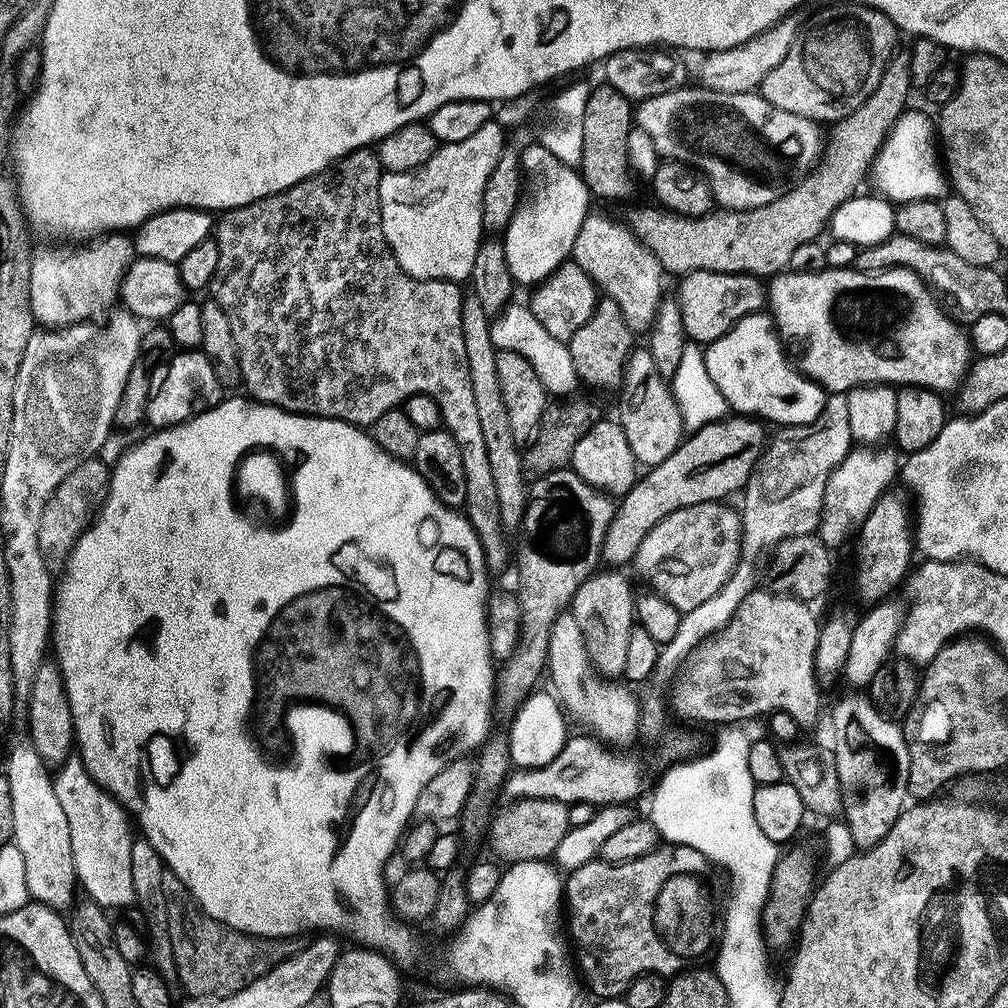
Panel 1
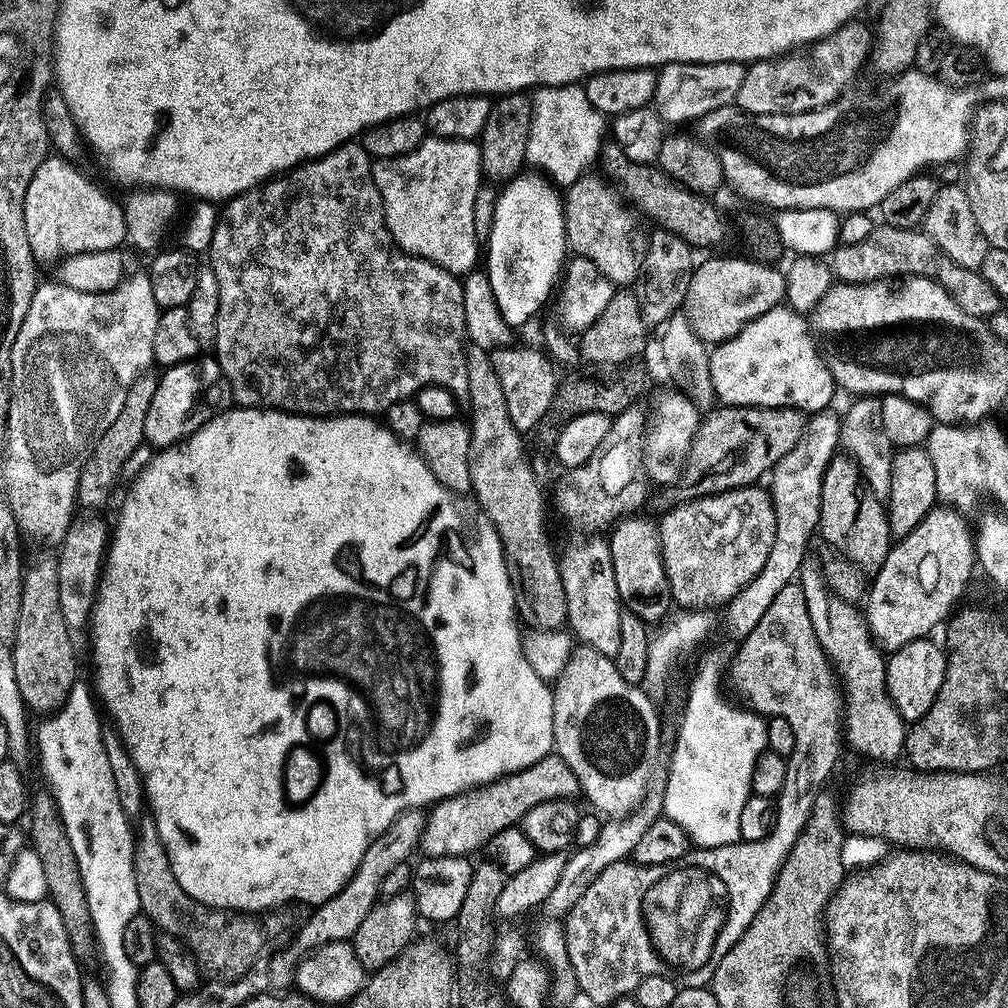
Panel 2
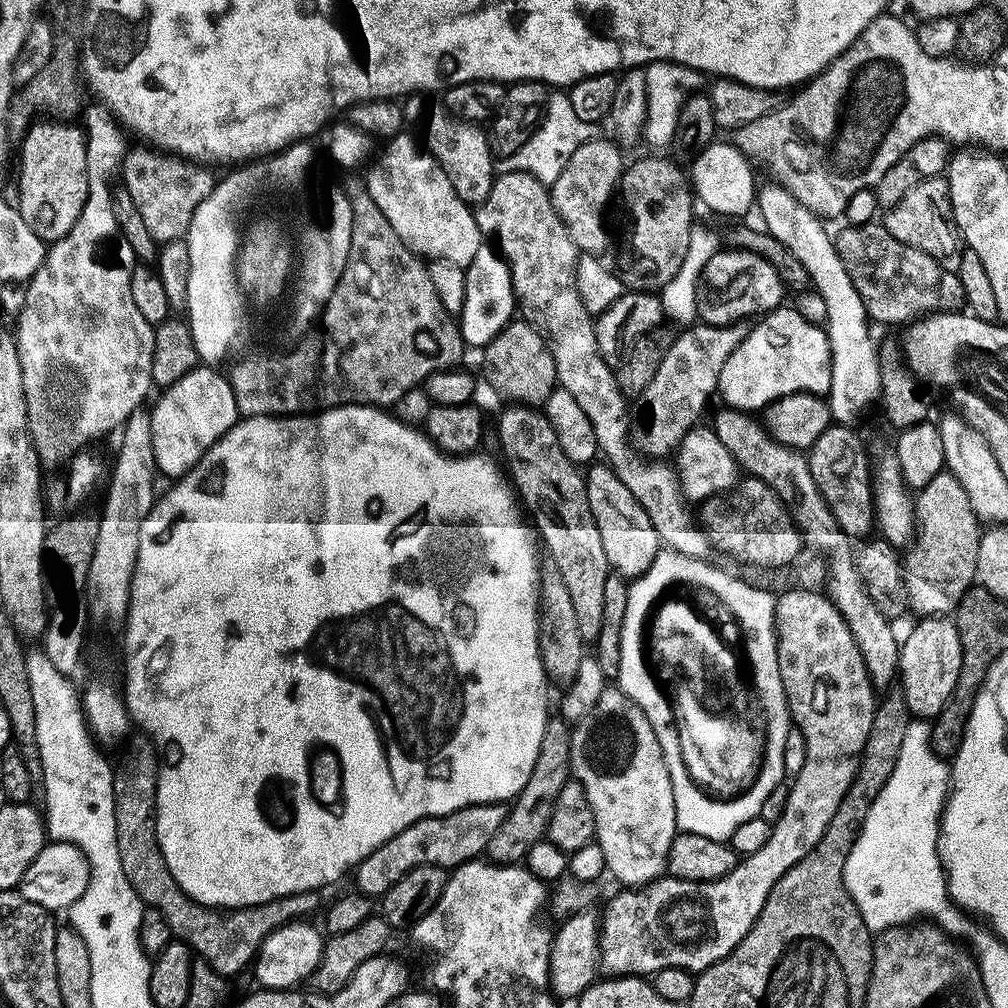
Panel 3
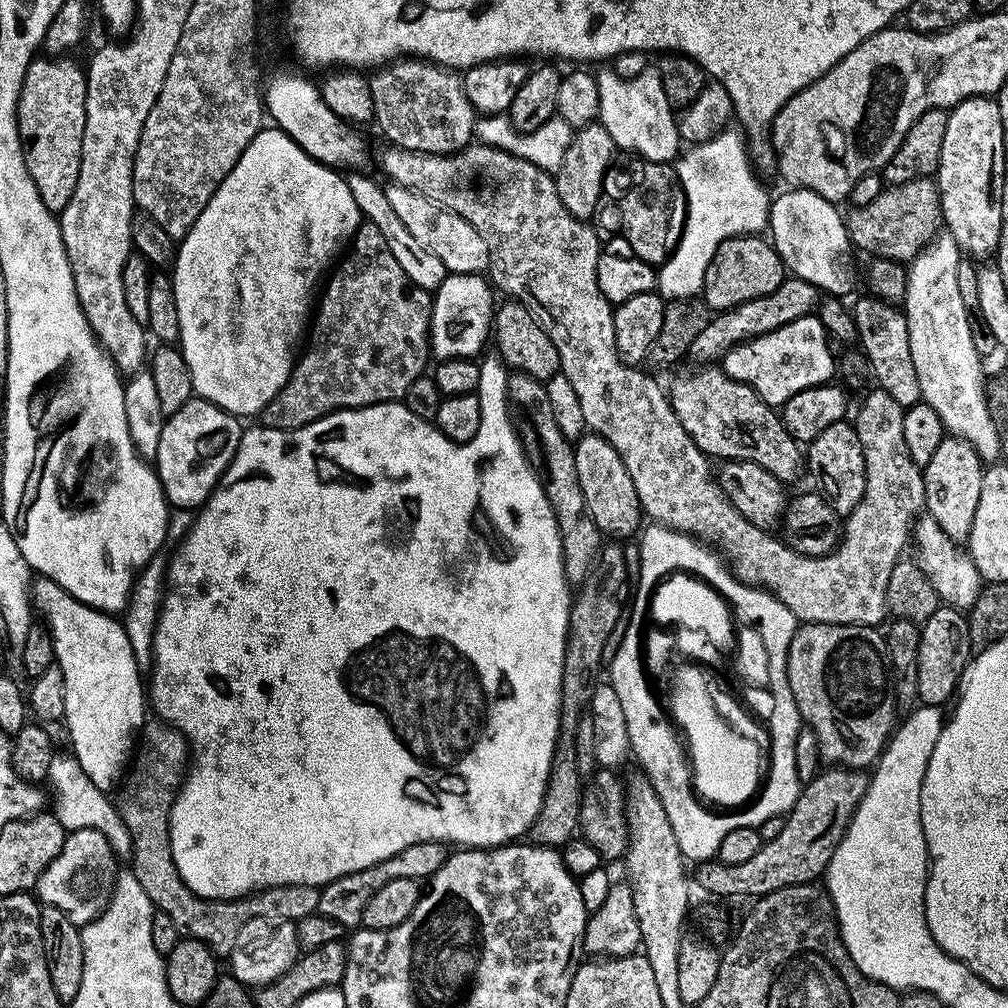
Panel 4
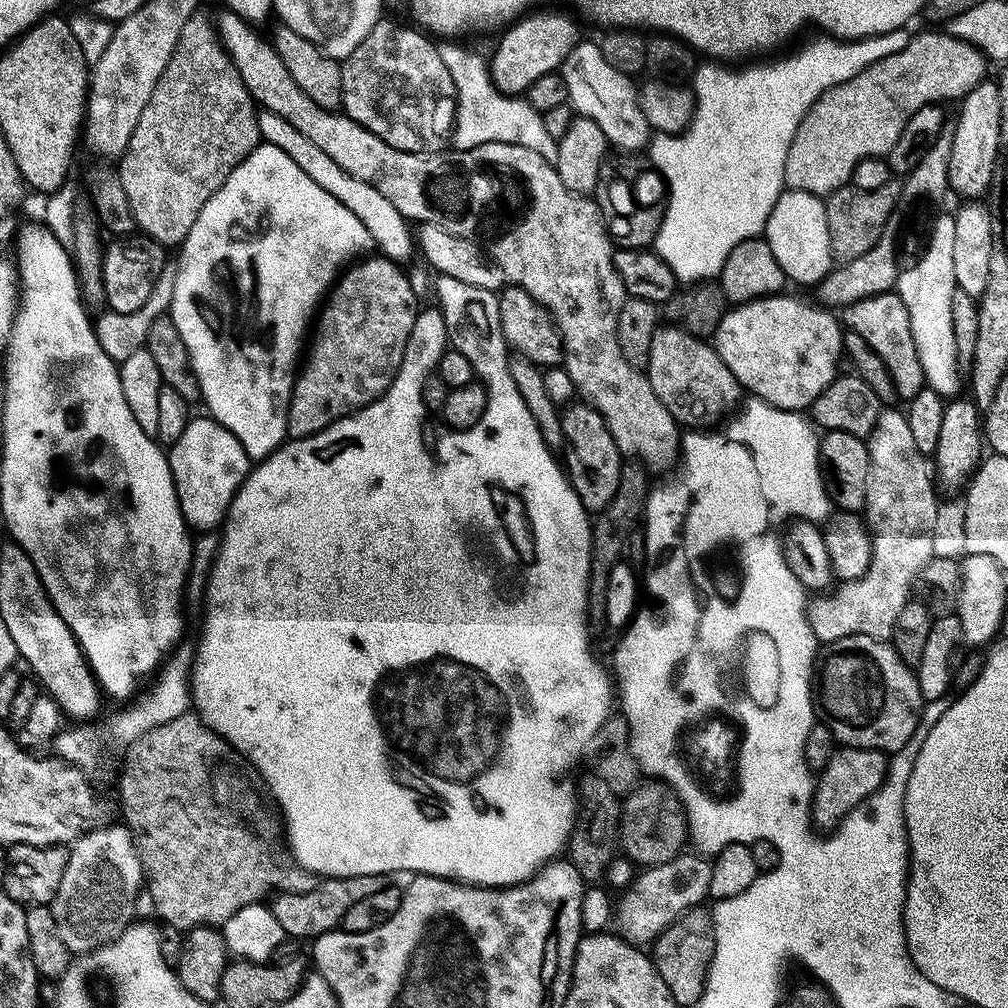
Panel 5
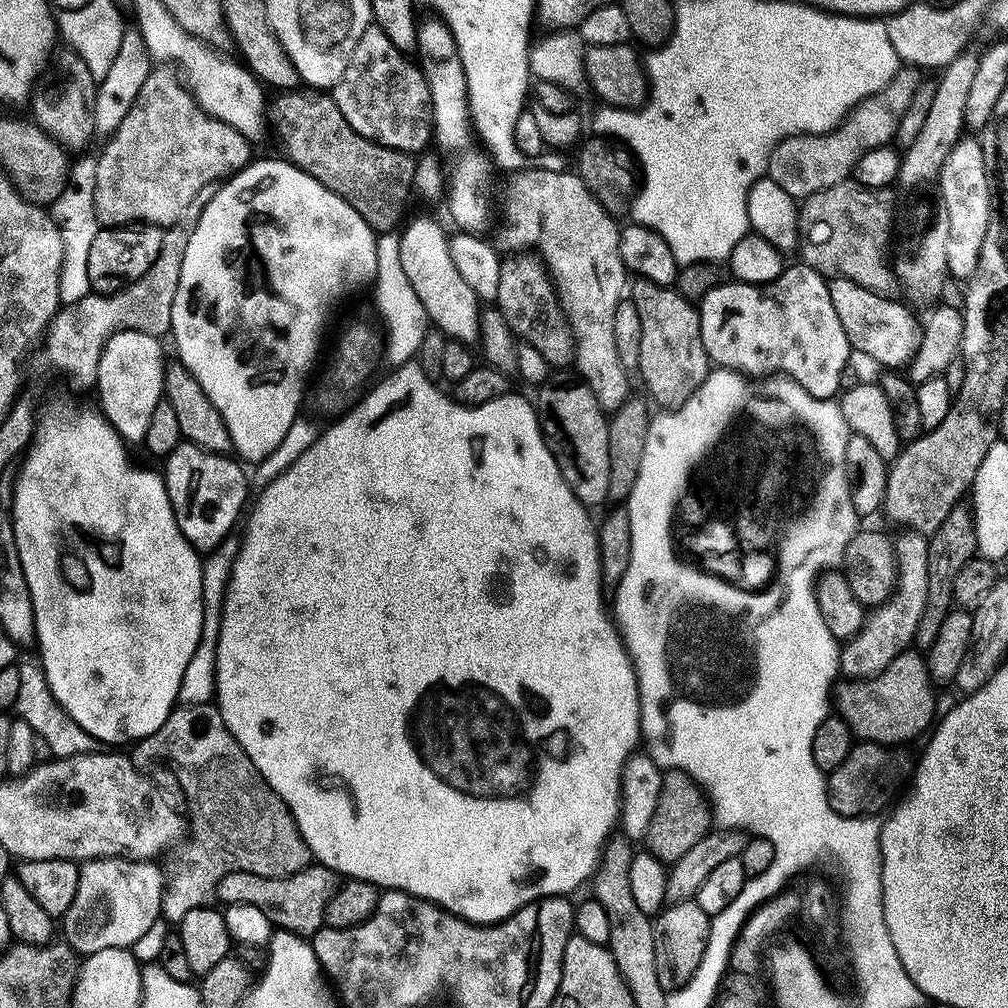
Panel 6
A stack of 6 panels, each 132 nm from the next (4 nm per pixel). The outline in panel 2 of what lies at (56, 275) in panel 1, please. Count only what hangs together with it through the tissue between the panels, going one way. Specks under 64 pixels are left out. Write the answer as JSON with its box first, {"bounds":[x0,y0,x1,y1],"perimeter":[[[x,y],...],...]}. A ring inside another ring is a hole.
{"bounds":[24,154,125,261],"perimeter":[[[52,154],[43,160],[38,170],[34,170],[34,178],[30,178],[24,221],[32,254],[37,261],[59,261],[63,256],[79,256],[81,252],[110,252],[125,243],[123,207],[117,201],[115,204],[90,177],[83,176],[76,168],[79,167],[73,161]]]}

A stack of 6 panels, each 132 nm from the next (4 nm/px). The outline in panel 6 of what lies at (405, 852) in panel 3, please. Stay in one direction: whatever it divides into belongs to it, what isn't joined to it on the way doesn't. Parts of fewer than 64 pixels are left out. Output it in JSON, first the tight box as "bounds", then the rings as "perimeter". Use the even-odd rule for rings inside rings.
{"bounds":[216,862,341,938],"perimeter":[[[313,862],[298,874],[289,876],[263,876],[253,872],[231,872],[218,882],[216,900],[221,905],[245,904],[262,910],[277,929],[292,932],[296,936],[311,938],[325,927],[326,908],[340,888],[341,877],[336,869]]]}

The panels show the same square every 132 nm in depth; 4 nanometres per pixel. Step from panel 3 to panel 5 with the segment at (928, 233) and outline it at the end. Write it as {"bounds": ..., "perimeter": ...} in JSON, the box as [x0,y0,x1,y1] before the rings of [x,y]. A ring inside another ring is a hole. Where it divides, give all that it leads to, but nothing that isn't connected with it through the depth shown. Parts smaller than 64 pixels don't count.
{"bounds":[824,182,901,262],"perimeter":[[[889,182],[886,186],[878,186],[878,190],[858,190],[851,186],[845,186],[833,192],[827,197],[824,209],[826,210],[826,222],[830,232],[832,243],[832,255],[837,261],[847,262],[866,254],[878,242],[890,214],[896,210],[896,203],[900,200],[901,185],[896,182]]]}

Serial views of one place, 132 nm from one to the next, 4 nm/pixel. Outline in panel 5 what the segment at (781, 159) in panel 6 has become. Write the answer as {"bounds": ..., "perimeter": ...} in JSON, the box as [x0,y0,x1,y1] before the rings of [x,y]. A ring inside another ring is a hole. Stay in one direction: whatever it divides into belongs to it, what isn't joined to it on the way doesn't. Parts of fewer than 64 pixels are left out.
{"bounds":[784,31,985,198],"perimeter":[[[947,31],[944,32],[920,32],[917,36],[915,33],[908,44],[896,54],[890,54],[866,66],[866,70],[854,74],[854,78],[819,96],[809,106],[808,113],[802,118],[790,142],[784,171],[785,185],[793,192],[809,192],[821,198],[831,196],[851,181],[852,171],[859,160],[865,160],[868,156],[887,157],[914,110],[927,104],[940,104],[944,100],[959,101],[974,85],[985,79],[984,53],[972,44],[957,40]]]}

